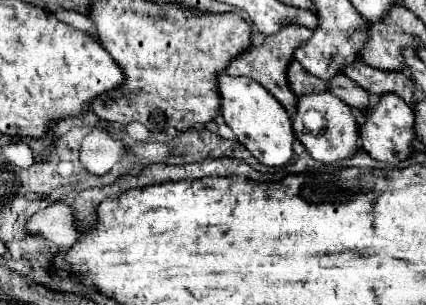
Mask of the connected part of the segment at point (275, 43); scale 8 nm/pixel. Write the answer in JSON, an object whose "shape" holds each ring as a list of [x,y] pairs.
{"shape":[[[288,23],[284,25],[276,35],[266,35],[262,45],[250,45],[246,51],[242,51],[242,55],[236,55],[228,67],[224,69],[224,73],[228,75],[246,75],[252,77],[254,81],[258,81],[264,89],[268,89],[282,105],[288,113],[294,113],[294,93],[290,93],[288,83],[286,83],[286,67],[294,55],[294,47],[298,47],[298,43],[302,43],[302,39],[306,39],[306,35],[310,35],[310,29],[296,25],[296,23]]]}

